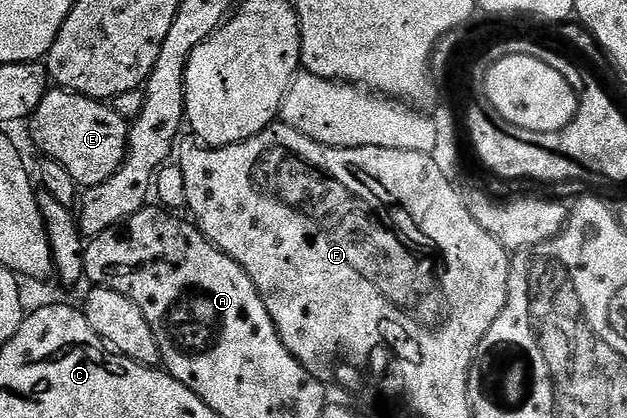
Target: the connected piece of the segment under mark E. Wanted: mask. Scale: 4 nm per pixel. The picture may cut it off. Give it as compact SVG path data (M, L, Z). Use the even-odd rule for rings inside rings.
M47 90L34 114L28 119L30 135L46 159L56 161L72 173L83 188L95 187L118 172L130 141L130 123L114 112L109 102L89 99L73 91Z

